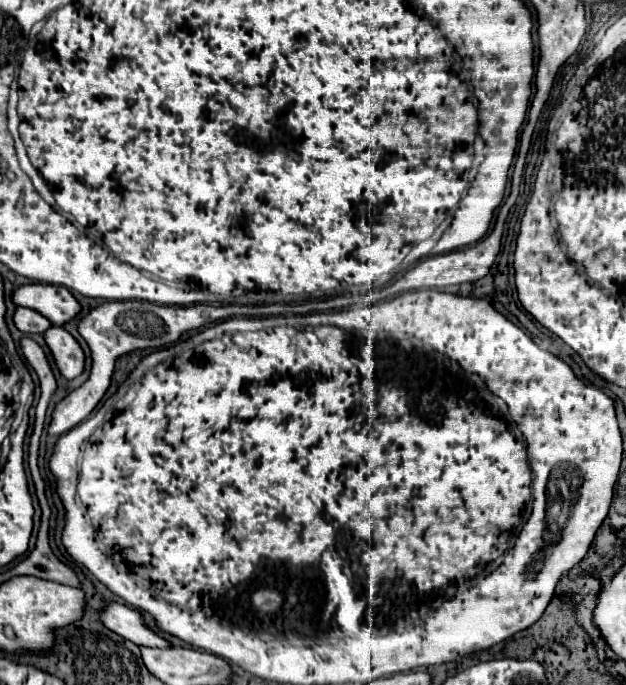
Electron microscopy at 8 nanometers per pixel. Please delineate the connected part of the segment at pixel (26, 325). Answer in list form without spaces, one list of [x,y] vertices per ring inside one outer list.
[[[18,307],[16,309],[14,323],[22,333],[44,333],[52,327],[52,323],[44,315],[40,315],[38,311],[28,309],[28,307]]]

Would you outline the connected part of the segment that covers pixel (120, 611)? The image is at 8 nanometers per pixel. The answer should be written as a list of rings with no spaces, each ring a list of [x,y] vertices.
[[[110,603],[100,617],[102,623],[106,623],[106,627],[110,627],[114,633],[130,639],[140,647],[158,647],[158,649],[172,647],[172,643],[166,637],[162,637],[156,629],[152,629],[144,621],[144,615],[138,609],[120,603]]]

